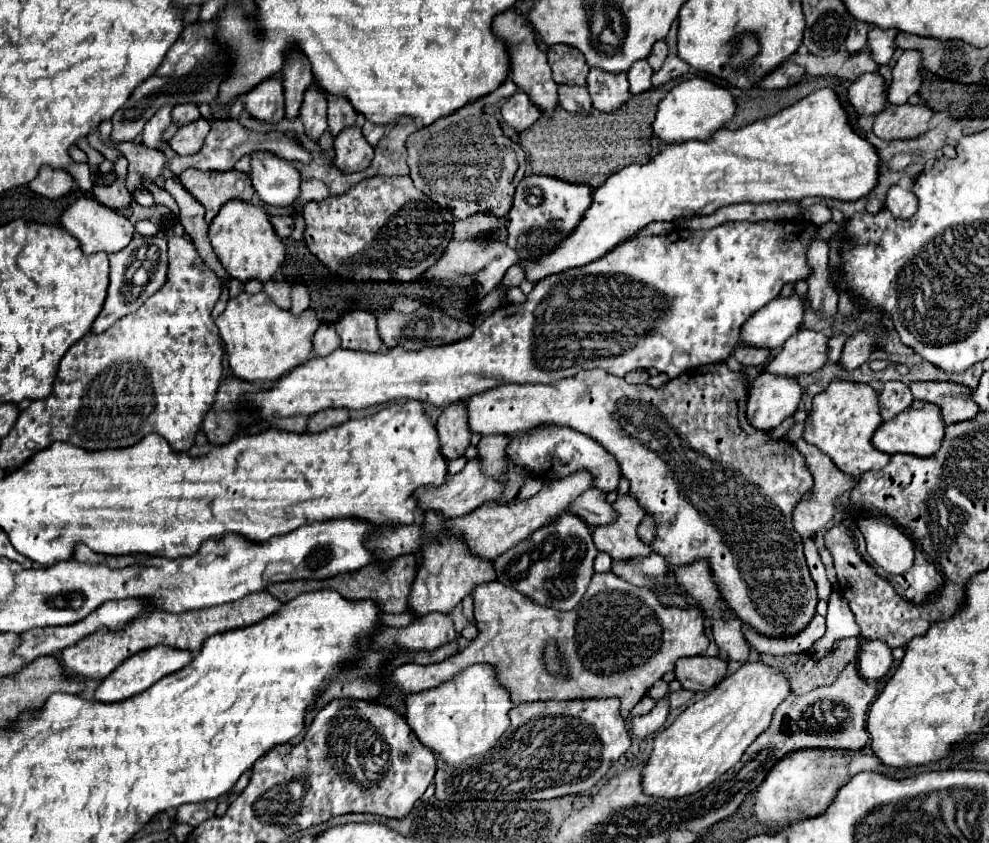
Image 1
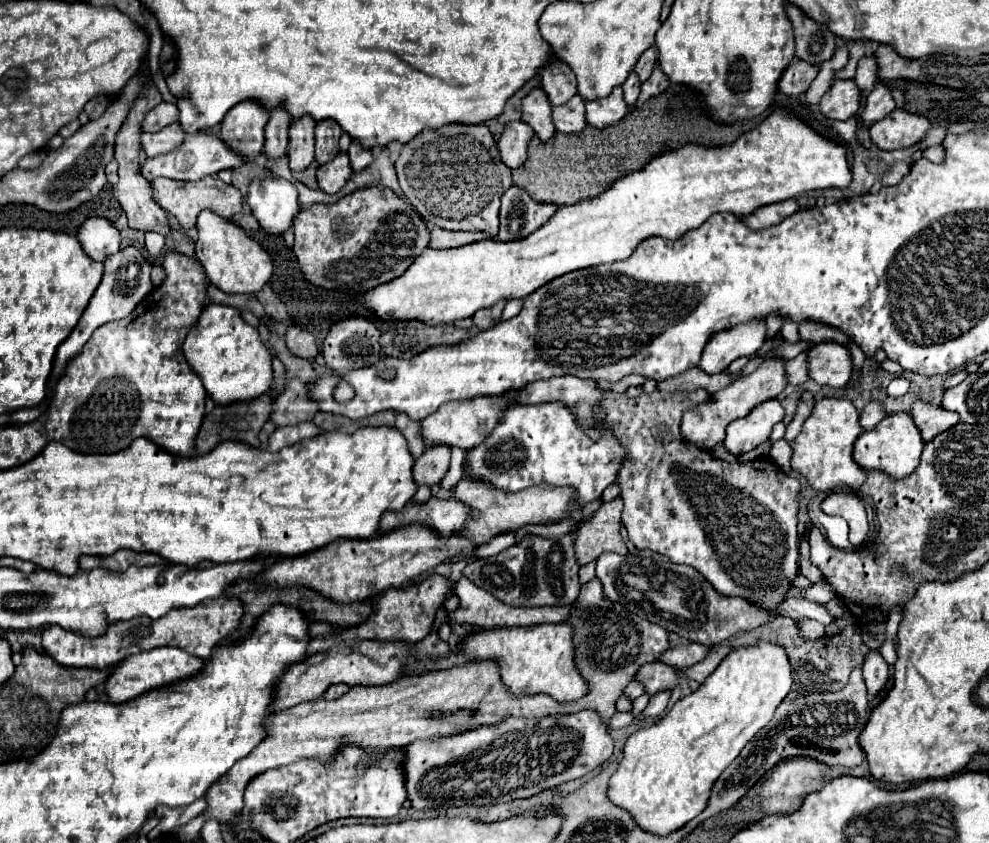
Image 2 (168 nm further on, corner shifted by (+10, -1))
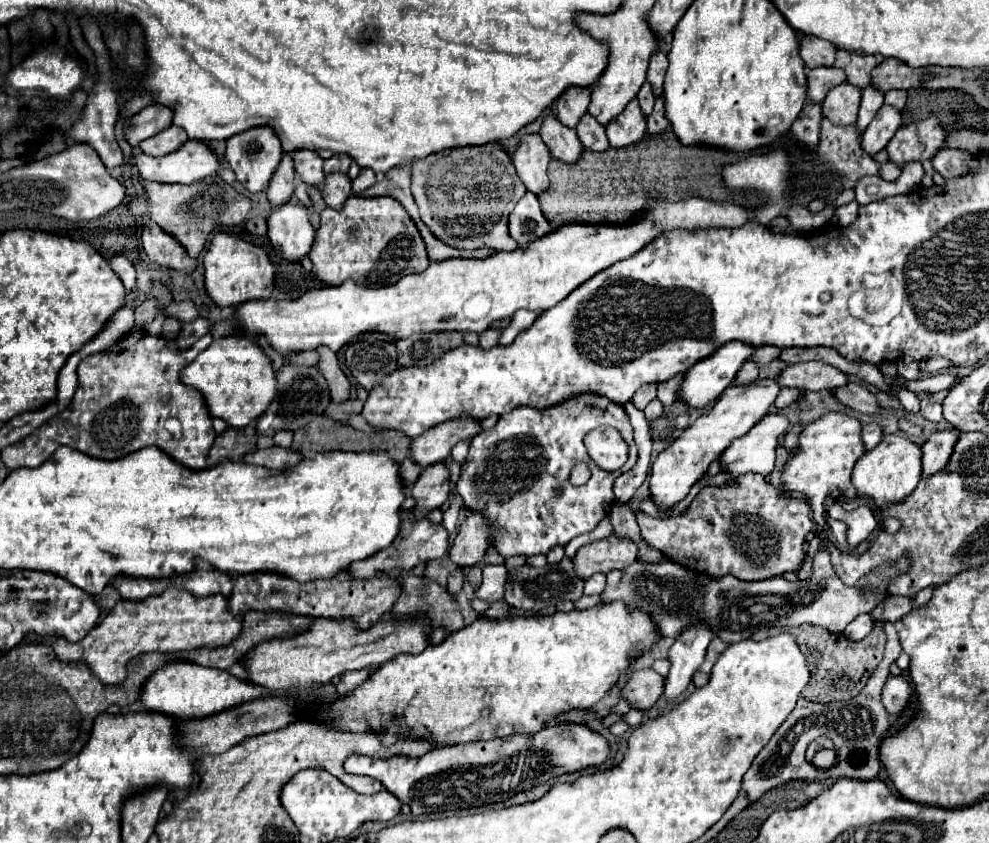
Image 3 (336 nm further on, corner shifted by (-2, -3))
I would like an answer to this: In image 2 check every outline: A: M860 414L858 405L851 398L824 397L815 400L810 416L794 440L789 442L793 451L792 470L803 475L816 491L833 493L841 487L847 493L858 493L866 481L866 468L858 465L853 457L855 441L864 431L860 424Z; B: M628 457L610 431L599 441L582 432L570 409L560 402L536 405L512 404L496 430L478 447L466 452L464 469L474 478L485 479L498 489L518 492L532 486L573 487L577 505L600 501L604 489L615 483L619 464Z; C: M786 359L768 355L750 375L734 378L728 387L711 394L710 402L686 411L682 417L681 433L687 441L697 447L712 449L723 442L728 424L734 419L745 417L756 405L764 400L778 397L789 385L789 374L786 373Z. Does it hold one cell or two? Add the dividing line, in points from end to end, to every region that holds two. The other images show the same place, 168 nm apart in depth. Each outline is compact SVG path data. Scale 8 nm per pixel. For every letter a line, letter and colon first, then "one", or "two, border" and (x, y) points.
A: one
B: one
C: one

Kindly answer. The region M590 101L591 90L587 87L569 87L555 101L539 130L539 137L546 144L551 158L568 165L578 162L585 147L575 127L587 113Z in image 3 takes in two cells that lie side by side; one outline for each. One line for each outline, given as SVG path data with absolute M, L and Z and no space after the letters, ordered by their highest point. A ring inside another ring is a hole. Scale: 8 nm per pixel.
M569 87L555 101L551 112L565 127L575 128L591 101L591 90L587 87Z
M549 112L543 121L539 137L546 144L551 158L568 165L578 162L585 147L576 129L562 125L552 112Z

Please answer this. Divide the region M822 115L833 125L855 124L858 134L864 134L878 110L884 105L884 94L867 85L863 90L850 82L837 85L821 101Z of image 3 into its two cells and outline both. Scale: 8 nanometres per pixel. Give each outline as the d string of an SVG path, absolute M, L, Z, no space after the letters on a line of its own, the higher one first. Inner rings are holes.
M845 82L837 85L821 101L822 115L833 125L852 125L858 117L861 89Z
M867 85L861 90L861 102L858 110L858 117L855 121L856 130L861 136L864 134L868 124L872 122L878 110L884 105L884 94L880 94L876 88Z

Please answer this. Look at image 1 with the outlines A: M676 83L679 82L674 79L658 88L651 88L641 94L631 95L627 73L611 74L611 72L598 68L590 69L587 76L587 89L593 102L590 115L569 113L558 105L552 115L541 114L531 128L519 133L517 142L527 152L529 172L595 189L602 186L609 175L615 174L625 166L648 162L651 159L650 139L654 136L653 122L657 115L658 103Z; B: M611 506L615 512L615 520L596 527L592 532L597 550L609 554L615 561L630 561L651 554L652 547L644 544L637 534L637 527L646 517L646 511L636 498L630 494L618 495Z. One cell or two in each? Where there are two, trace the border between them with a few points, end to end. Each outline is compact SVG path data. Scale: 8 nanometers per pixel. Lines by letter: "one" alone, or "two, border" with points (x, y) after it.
A: two, border (631, 95), (617, 109), (609, 112), (593, 109)
B: one

